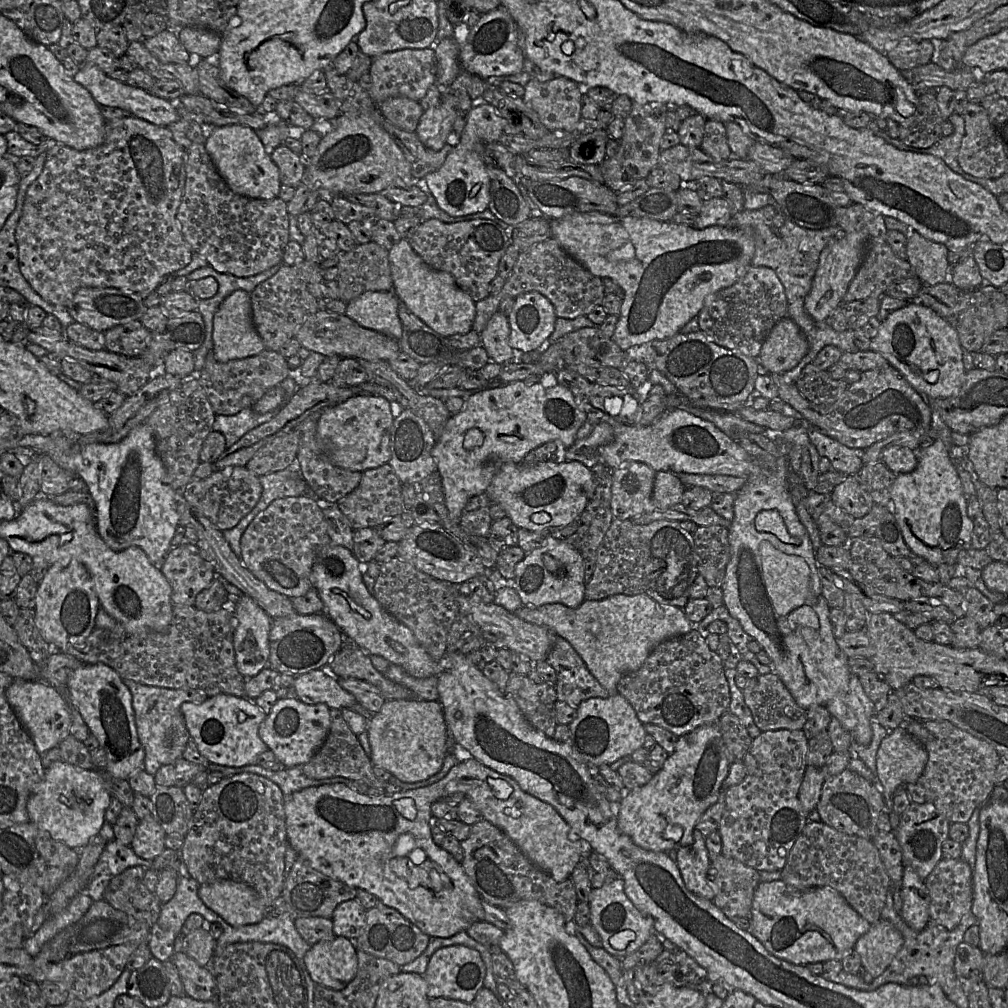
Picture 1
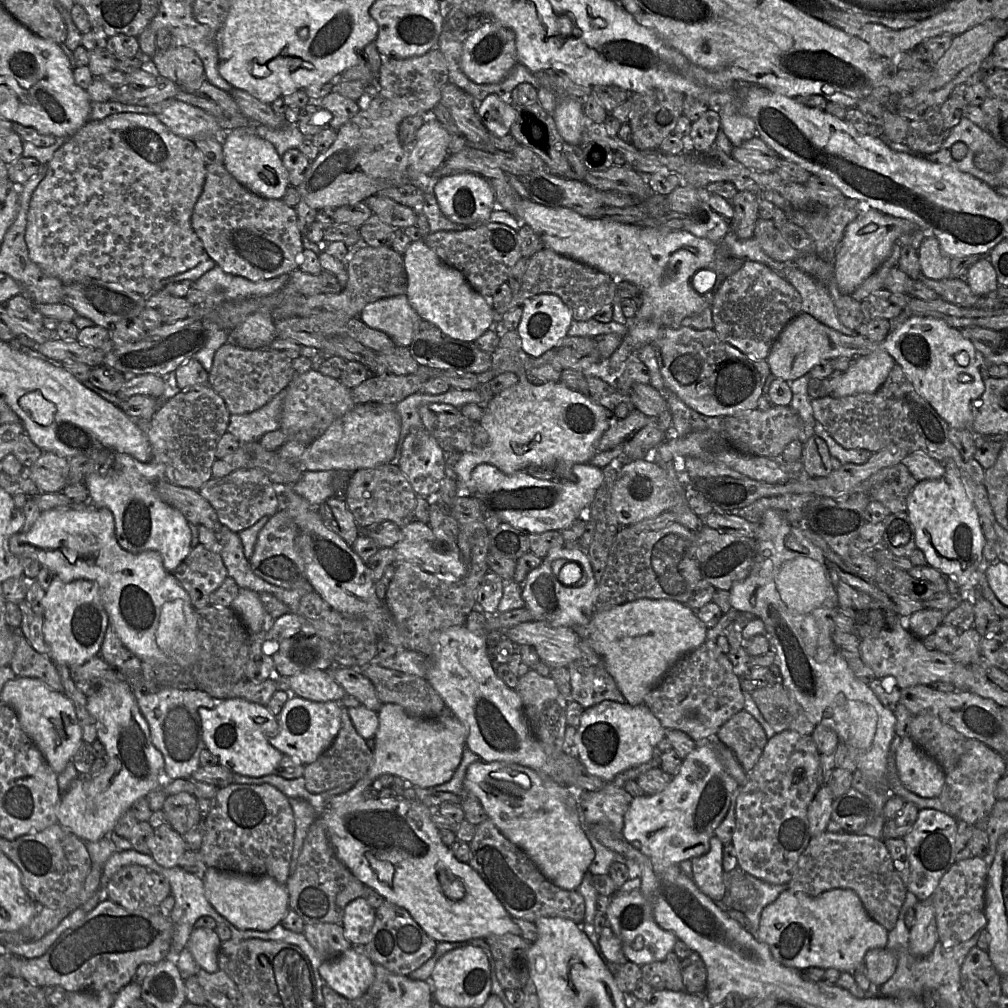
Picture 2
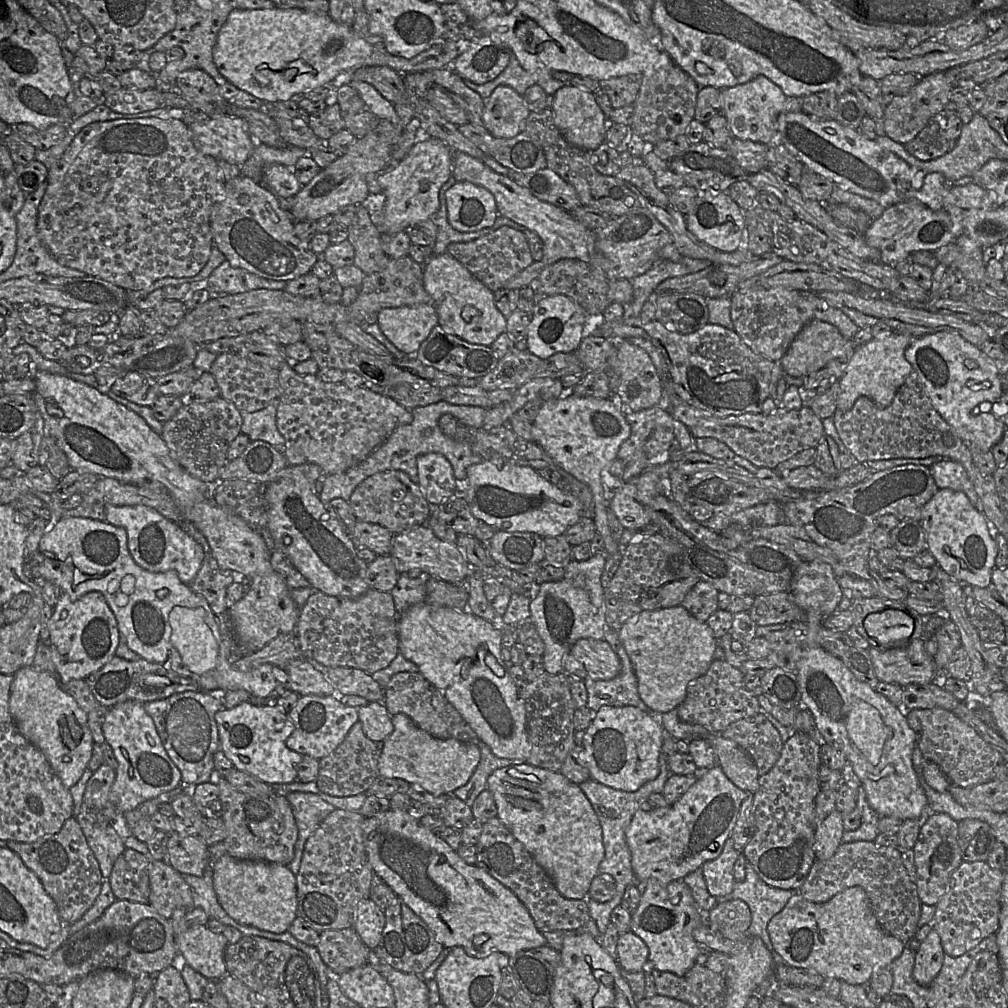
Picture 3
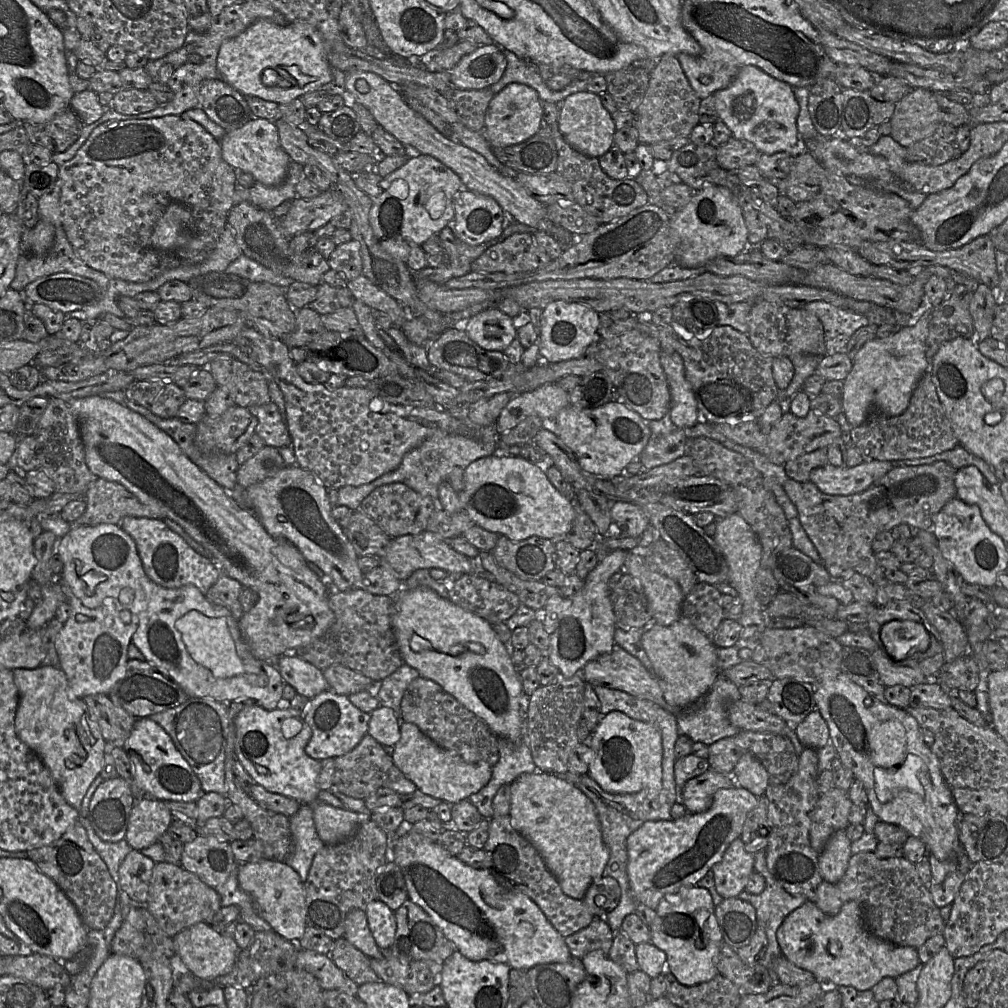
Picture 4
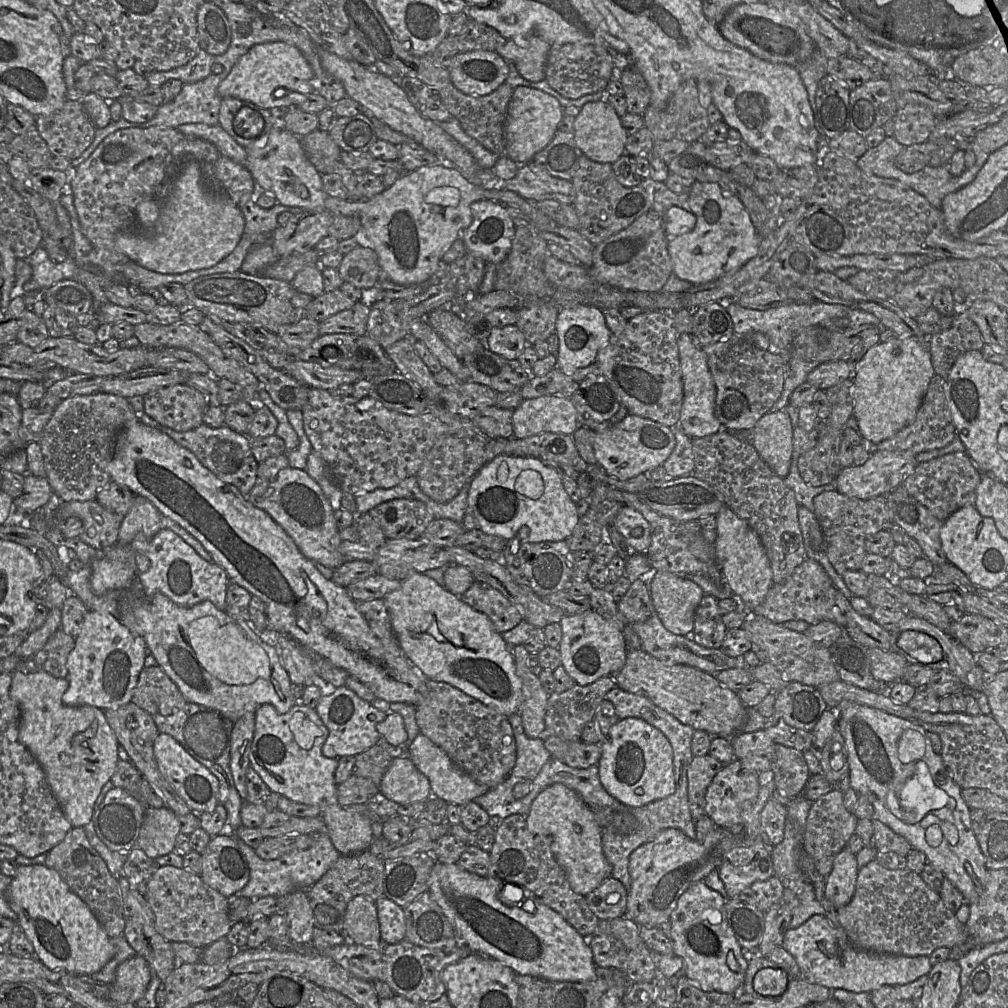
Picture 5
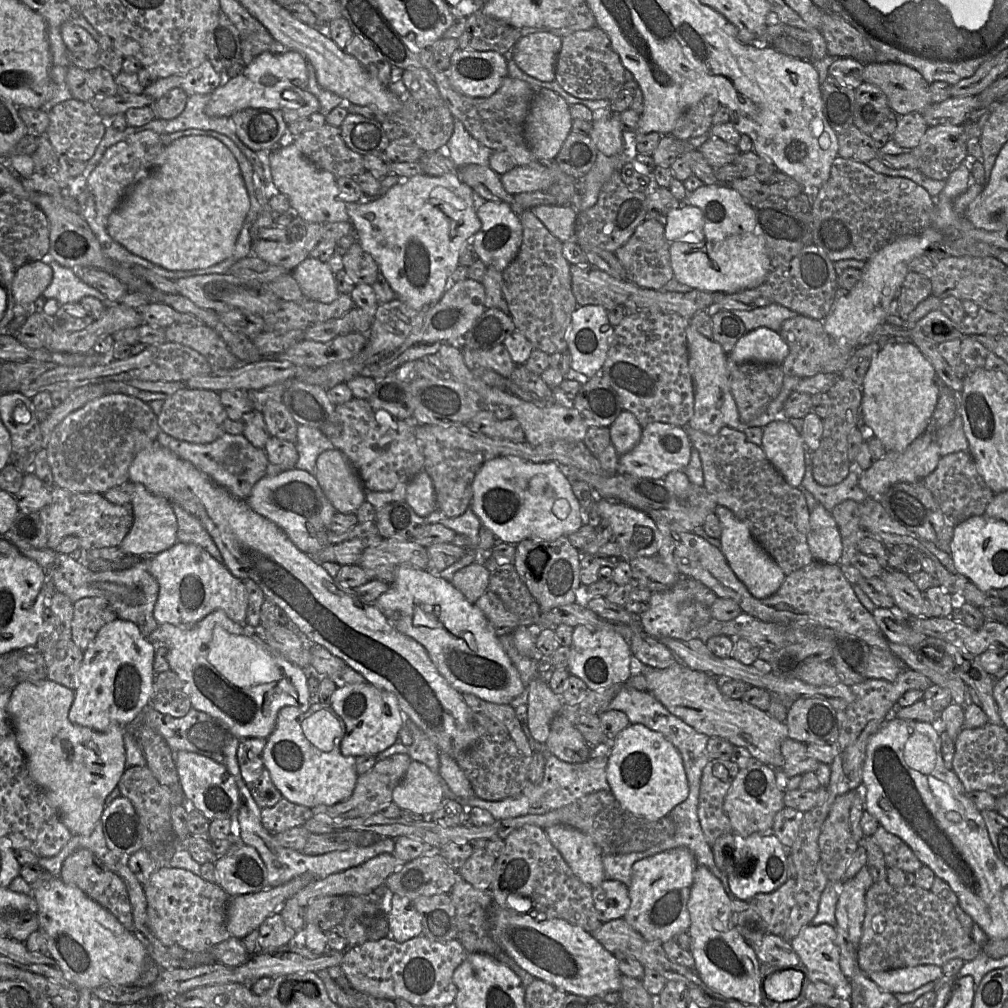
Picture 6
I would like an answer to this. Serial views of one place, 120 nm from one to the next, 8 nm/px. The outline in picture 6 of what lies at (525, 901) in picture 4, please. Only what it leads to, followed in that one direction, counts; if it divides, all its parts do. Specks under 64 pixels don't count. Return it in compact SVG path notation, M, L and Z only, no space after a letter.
M493 901L488 928L493 940L521 968L566 993L600 997L620 989L622 974L616 957L578 925L561 918L546 918L535 909L530 913L517 913Z

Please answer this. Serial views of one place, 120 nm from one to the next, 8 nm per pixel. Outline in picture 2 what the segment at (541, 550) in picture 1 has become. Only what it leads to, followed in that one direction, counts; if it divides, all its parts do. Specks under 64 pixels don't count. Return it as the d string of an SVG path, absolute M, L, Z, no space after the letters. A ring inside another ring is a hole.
M554 547L542 559L539 567L528 573L522 584L522 599L535 621L543 621L555 627L584 627L596 613L597 584L590 559L584 550ZM569 562L581 566L585 582L581 586L565 586L556 577L560 568Z

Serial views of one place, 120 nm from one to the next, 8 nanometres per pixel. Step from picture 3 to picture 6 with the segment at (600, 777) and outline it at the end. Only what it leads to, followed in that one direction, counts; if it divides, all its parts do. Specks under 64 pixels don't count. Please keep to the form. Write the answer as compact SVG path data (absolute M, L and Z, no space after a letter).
M631 723L623 729L608 752L606 768L610 792L627 810L650 821L659 820L685 801L689 784L682 757L661 733L642 724Z

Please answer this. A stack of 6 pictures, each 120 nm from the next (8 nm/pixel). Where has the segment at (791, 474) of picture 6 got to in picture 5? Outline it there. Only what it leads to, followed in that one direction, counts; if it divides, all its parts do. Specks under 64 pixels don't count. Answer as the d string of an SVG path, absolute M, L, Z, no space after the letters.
M785 410L769 411L756 423L752 445L760 457L781 478L790 470L793 456L793 429Z

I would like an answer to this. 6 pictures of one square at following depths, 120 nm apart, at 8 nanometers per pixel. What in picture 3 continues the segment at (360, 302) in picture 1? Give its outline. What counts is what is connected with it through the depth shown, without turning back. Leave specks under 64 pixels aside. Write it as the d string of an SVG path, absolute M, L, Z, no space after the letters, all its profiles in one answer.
M432 304L384 308L377 324L388 340L400 351L414 355L432 329L439 325Z

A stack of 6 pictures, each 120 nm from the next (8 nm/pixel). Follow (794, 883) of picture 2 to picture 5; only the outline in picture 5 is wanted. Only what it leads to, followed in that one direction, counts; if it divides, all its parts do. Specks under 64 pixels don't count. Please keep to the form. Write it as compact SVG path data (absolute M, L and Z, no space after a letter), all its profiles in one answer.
M875 859L858 870L851 901L836 909L837 918L851 944L869 952L927 956L940 947L953 948L969 943L969 935L955 914L944 904L920 874L908 868L890 870Z

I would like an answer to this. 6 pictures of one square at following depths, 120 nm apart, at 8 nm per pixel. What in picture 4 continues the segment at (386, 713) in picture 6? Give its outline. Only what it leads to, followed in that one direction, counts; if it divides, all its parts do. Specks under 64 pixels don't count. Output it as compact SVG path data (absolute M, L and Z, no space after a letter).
M327 690L321 692L309 700L308 708L305 713L300 713L304 722L311 730L311 737L305 746L305 752L308 756L316 760L327 758L336 758L352 751L368 732L368 721L370 713L362 712L350 701L348 696L339 695L333 691Z

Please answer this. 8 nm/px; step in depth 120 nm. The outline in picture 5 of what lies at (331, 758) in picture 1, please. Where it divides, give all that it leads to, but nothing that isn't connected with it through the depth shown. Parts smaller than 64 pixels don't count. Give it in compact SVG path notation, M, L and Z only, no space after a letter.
M376 744L365 752L355 756L353 775L369 778L380 785L392 761L393 758L381 745Z

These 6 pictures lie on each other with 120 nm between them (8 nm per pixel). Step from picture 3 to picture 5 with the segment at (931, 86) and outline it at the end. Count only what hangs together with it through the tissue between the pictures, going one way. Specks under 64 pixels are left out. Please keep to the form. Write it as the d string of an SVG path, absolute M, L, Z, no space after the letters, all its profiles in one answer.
M919 104L899 108L893 119L893 136L904 147L927 141L937 123L931 110Z

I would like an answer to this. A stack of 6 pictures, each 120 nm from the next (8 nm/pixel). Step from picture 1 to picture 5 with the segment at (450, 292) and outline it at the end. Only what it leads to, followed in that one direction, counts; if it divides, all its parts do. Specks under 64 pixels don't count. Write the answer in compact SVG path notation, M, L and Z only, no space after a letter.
M516 324L494 329L486 341L492 352L510 360L518 359L527 344L525 335Z

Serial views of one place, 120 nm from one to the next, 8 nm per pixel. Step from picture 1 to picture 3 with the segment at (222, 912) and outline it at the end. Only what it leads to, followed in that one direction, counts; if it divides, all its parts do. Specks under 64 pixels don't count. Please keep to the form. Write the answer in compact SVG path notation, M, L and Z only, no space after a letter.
M228 854L212 863L213 887L226 913L237 922L272 933L289 931L297 918L296 876L286 865L240 860Z

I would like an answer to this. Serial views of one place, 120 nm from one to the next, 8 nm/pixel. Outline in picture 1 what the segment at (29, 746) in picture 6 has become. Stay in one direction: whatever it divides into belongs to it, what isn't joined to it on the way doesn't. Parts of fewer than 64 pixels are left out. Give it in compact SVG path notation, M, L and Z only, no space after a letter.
M14 679L6 688L5 696L41 756L48 750L57 747L65 737L70 735L70 710L57 688L42 680L26 681Z

